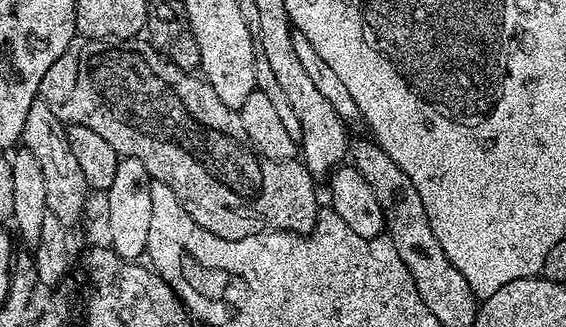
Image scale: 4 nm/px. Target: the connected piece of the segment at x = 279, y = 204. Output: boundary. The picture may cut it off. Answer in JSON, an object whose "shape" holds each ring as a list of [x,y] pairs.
{"shape":[[[82,38],[72,40],[70,46],[65,50],[65,54],[61,54],[61,58],[57,58],[57,62],[53,62],[53,66],[49,66],[49,70],[45,70],[45,78],[41,78],[39,96],[49,106],[49,110],[53,110],[53,114],[57,114],[57,118],[62,120],[64,125],[90,126],[93,130],[97,130],[97,134],[101,134],[101,138],[105,138],[105,142],[109,142],[109,146],[113,146],[113,150],[119,152],[120,157],[137,158],[141,162],[141,166],[145,166],[145,170],[151,175],[152,180],[165,182],[165,186],[169,186],[169,190],[173,190],[173,194],[177,194],[177,198],[181,202],[181,206],[185,206],[189,218],[193,218],[193,222],[197,222],[197,226],[209,230],[209,234],[217,234],[217,238],[240,240],[242,236],[256,236],[258,232],[306,234],[315,227],[318,221],[321,205],[319,205],[319,196],[315,193],[317,180],[311,175],[306,164],[298,159],[270,160],[260,156],[254,150],[248,150],[251,148],[251,139],[249,134],[245,134],[243,119],[239,116],[238,111],[225,106],[225,102],[221,102],[221,98],[217,98],[213,86],[209,86],[202,75],[181,70],[181,66],[169,62],[169,58],[161,55],[146,39],[136,38],[122,42]]]}

